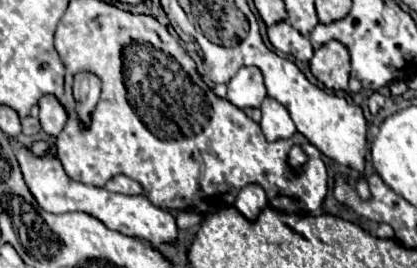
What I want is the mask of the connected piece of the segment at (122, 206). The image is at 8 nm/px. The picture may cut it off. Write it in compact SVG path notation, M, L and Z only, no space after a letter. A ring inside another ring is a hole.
M23 147L17 153L17 161L19 161L23 179L31 191L31 195L37 199L39 207L49 213L83 211L83 213L97 217L105 227L119 231L123 235L129 235L129 237L137 237L153 247L177 239L177 223L169 211L155 207L151 201L143 201L143 197L139 197L139 195L125 197L121 193L119 195L109 193L107 189L83 185L83 183L69 179L67 173L63 171L59 159L55 157L53 149L51 149L51 155L47 155L47 157L31 157L27 147Z

